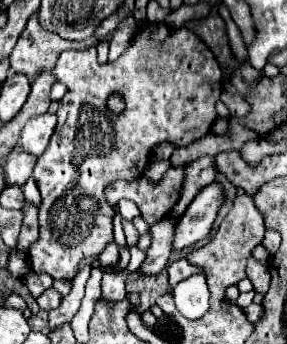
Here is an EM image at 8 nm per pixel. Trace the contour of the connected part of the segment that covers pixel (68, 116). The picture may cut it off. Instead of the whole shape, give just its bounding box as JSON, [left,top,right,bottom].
[29,22,221,280]

